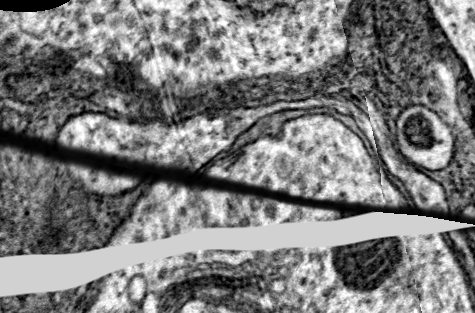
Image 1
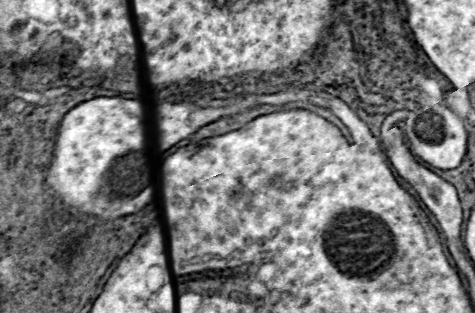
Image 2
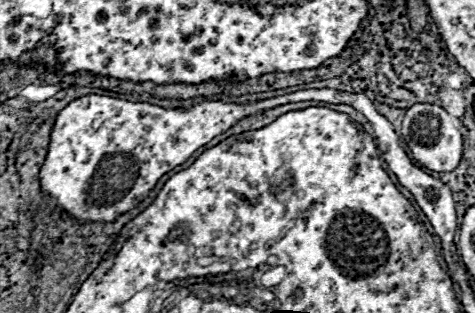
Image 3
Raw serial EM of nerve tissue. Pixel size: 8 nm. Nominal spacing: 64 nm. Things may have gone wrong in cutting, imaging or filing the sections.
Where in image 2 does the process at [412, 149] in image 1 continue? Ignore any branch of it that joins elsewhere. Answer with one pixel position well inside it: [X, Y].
[439, 137]

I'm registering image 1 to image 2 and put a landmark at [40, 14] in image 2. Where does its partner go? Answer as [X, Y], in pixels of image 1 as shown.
[32, 28]

